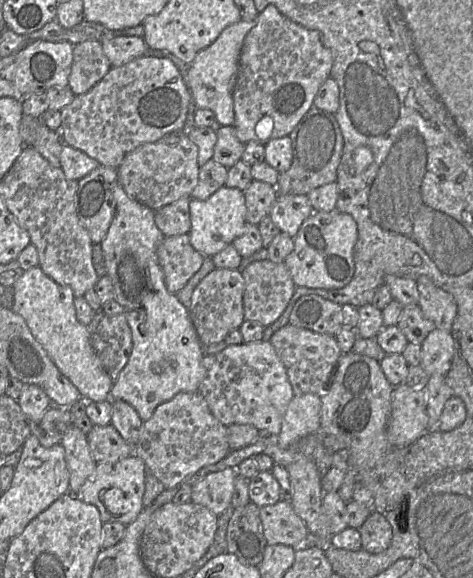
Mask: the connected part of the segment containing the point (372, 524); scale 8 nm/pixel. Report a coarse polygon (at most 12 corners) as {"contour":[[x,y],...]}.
{"contour":[[372,511],[358,528],[363,550],[381,553],[392,527]]}

